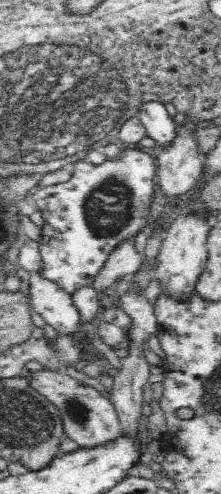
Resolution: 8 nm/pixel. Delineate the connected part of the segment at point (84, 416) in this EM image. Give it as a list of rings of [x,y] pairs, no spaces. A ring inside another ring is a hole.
[[[24,369],[18,375],[23,375],[23,377],[26,375],[28,386],[55,405],[62,417],[64,434],[78,444],[79,449],[105,446],[123,436],[114,404],[89,384],[72,378],[62,370],[45,369],[29,372]]]

